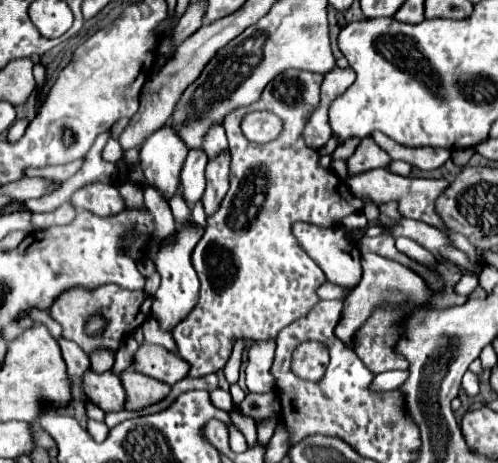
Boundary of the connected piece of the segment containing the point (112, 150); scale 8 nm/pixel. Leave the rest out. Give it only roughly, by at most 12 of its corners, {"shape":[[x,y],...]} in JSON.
{"shape":[[110,139],[104,147],[106,161],[120,161],[124,151],[118,141]]}

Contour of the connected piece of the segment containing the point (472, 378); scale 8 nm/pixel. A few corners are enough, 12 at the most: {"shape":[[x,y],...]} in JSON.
{"shape":[[466,371],[462,389],[468,395],[476,395],[480,387],[480,377]]}

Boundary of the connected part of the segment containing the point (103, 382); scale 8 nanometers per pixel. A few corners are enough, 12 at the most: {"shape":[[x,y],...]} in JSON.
{"shape":[[112,371],[82,375],[82,391],[102,411],[120,411],[126,393]]}

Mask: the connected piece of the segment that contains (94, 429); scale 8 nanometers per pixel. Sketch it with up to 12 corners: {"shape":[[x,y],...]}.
{"shape":[[88,419],[88,433],[94,441],[104,441],[108,427]]}

